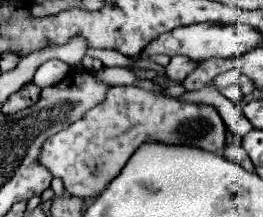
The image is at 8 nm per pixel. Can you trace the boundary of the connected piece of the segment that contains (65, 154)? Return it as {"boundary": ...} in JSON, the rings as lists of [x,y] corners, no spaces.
{"boundary":[[[136,85],[110,87],[100,105],[44,143],[40,163],[48,167],[54,177],[64,181],[70,195],[80,195],[86,201],[98,197],[104,187],[122,171],[132,153],[146,141],[188,145],[218,153],[226,143],[226,125],[210,105],[178,101],[166,93],[146,91]]]}

